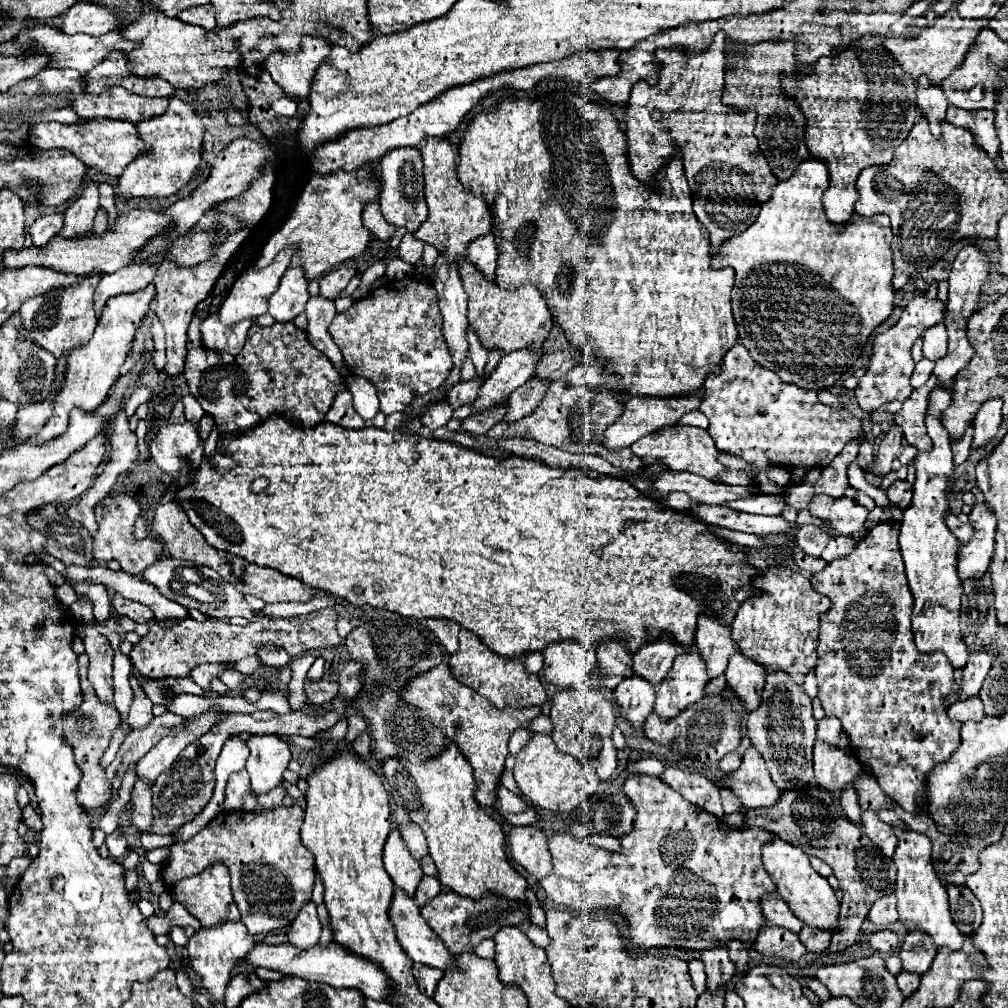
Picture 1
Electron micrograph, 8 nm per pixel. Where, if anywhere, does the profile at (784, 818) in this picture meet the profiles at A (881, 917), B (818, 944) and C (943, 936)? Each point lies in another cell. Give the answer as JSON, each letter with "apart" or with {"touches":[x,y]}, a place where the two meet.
{"A":{"touches":[876,900]},"B":{"touches":[830,942]},"C":{"touches":[896,873]}}

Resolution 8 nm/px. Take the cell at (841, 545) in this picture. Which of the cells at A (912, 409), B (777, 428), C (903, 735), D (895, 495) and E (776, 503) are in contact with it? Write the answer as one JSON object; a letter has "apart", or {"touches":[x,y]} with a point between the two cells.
{"A":"apart","B":"apart","C":{"touches":[845,555]},"D":"apart","E":"apart"}

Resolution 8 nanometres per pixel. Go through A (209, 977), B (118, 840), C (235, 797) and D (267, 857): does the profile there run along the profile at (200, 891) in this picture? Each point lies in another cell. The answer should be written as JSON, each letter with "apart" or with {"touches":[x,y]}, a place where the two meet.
{"A":{"touches":[221,922]},"B":"apart","C":"apart","D":{"touches":[230,883]}}

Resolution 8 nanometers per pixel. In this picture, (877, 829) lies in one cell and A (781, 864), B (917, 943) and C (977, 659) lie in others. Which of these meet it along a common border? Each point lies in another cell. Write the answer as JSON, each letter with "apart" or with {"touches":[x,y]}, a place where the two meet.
{"A":"apart","B":"apart","C":"apart"}

